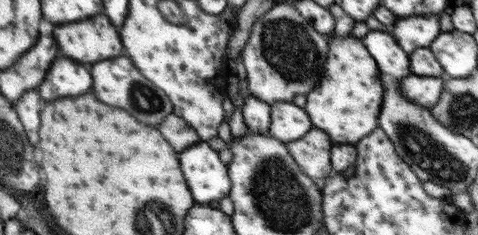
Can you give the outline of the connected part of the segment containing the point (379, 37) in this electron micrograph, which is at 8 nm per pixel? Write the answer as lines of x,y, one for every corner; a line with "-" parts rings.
370,31
364,41
368,41
368,49
372,49
372,57
380,61
380,69
384,73
402,79
410,75
408,55
398,47
396,39
384,31

